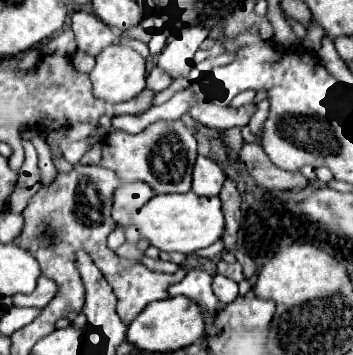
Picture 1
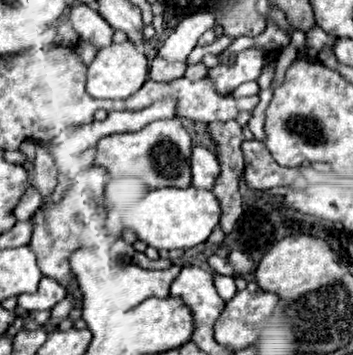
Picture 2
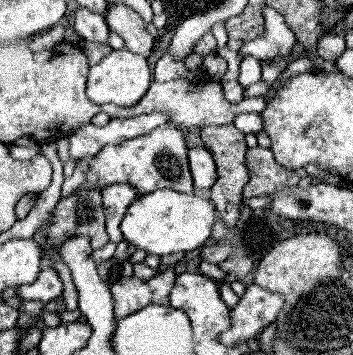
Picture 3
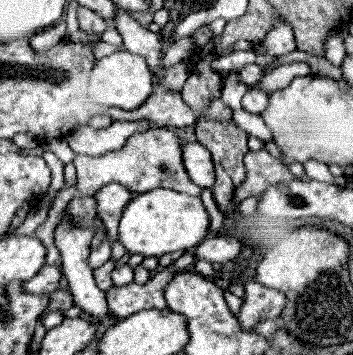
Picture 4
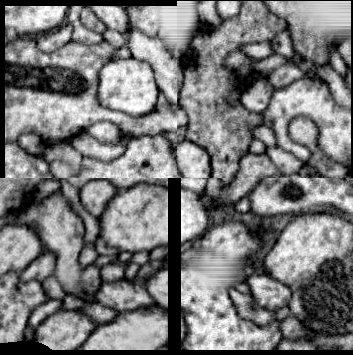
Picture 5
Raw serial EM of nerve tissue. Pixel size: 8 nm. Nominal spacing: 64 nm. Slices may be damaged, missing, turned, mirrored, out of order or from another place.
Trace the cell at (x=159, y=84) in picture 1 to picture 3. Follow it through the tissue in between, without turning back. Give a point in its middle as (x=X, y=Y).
(x=168, y=68)

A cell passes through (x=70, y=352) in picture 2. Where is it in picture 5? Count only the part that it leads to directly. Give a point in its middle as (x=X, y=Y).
(x=63, y=333)

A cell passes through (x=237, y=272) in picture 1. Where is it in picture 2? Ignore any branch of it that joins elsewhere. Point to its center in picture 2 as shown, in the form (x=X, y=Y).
(x=220, y=265)

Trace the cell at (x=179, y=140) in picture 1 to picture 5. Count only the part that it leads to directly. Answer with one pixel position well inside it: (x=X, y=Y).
(x=147, y=167)

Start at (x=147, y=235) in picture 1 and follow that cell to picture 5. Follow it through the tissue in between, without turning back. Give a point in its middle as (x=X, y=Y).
(x=140, y=218)

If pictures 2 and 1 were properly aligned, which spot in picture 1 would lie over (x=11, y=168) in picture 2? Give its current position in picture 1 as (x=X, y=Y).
(x=10, y=163)

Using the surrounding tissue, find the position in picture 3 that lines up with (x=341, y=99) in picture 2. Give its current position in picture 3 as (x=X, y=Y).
(x=342, y=104)

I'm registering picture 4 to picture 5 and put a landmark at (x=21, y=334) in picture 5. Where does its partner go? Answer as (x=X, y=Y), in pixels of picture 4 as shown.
(x=30, y=340)

